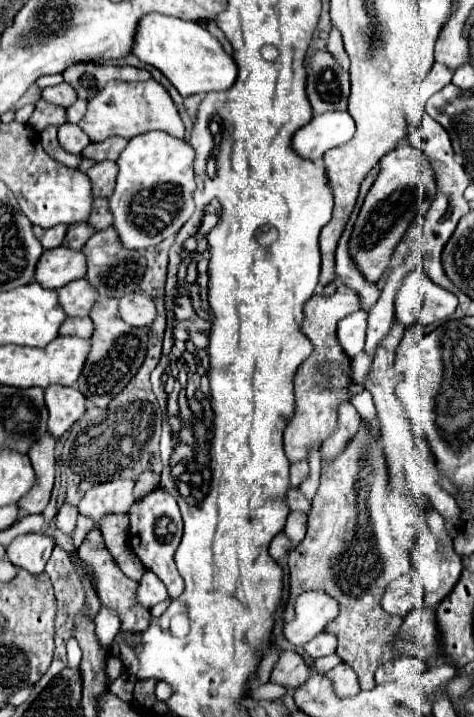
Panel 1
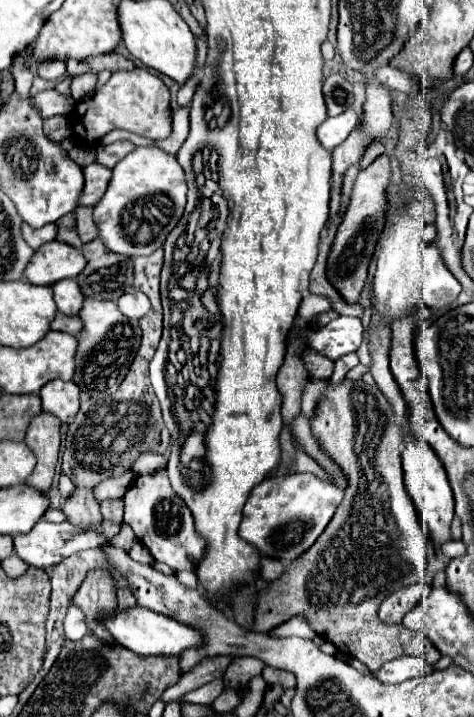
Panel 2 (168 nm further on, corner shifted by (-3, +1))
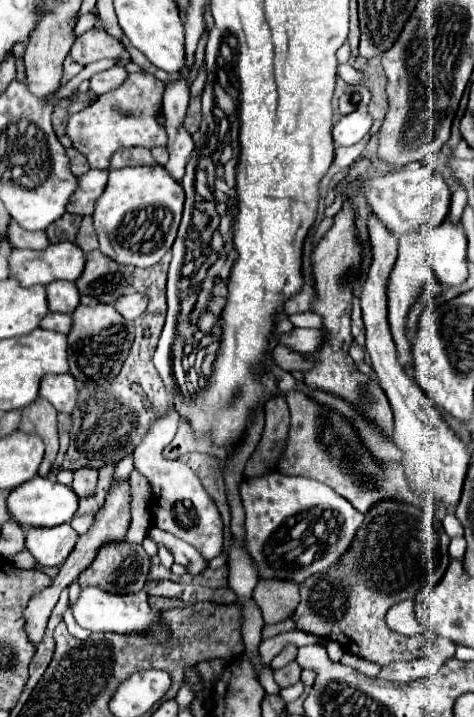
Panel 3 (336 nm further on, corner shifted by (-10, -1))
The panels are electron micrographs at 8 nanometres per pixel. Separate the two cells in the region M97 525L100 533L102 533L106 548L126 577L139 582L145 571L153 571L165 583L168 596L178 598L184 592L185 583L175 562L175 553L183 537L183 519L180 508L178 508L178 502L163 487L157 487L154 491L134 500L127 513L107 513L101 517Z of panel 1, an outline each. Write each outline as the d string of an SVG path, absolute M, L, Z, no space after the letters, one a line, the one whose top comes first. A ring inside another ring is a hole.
M157 487L154 491L134 500L134 503L128 508L127 514L130 547L145 569L153 571L162 579L168 596L178 598L185 589L185 583L175 562L175 553L183 537L183 519L178 502L163 487Z
M107 513L98 525L106 548L110 551L122 573L133 581L139 582L147 569L137 558L129 543L129 518L127 513Z

